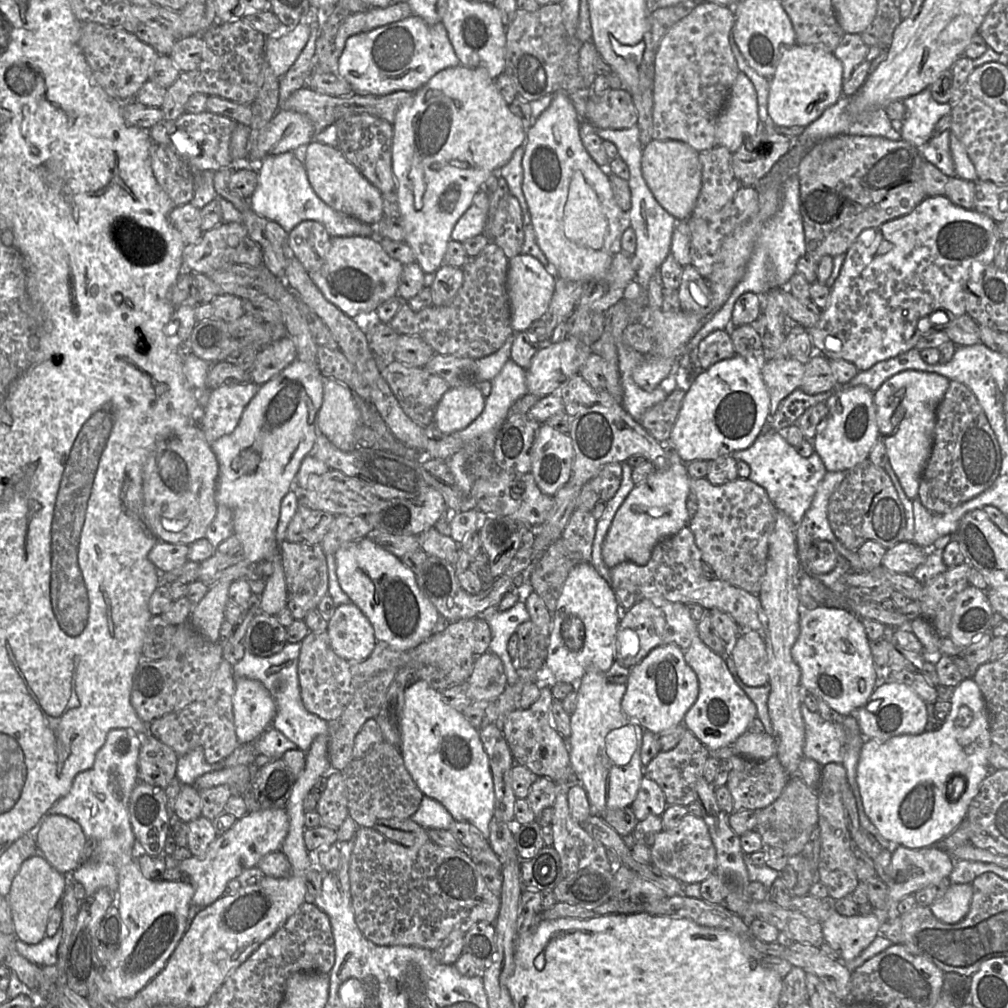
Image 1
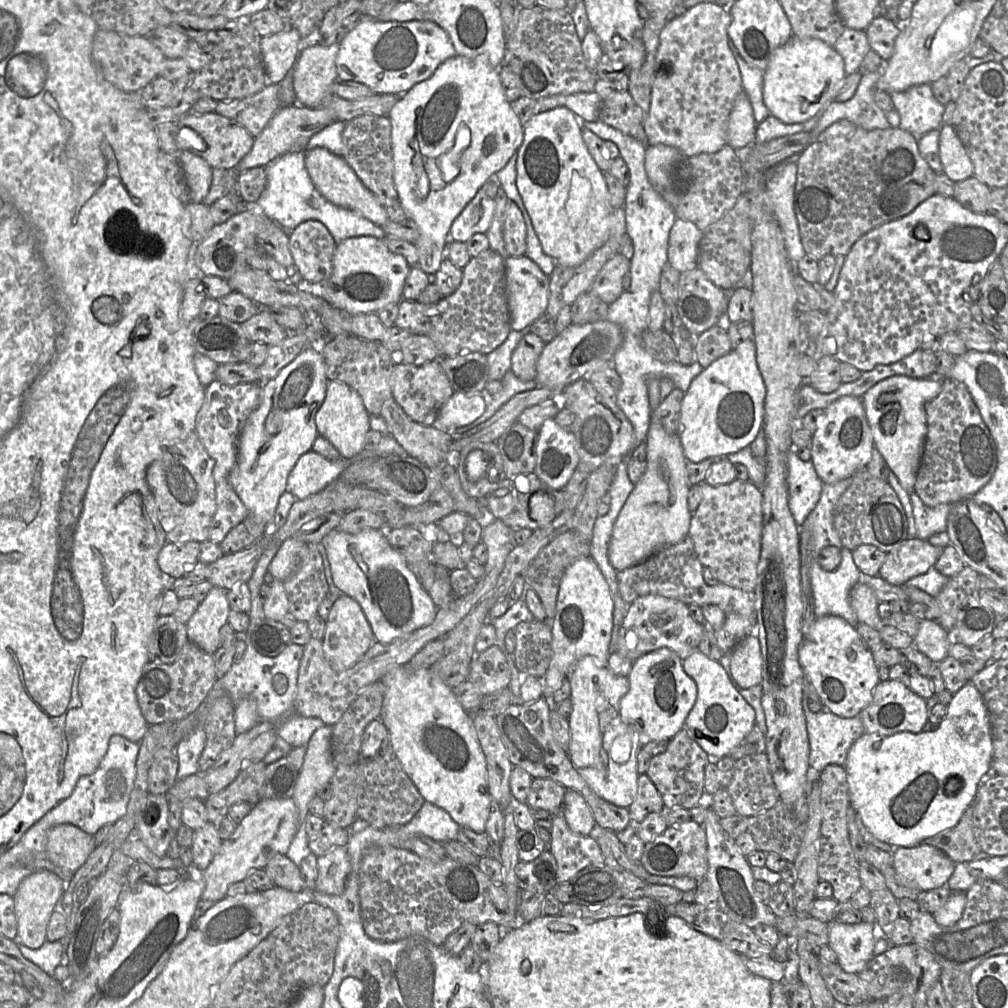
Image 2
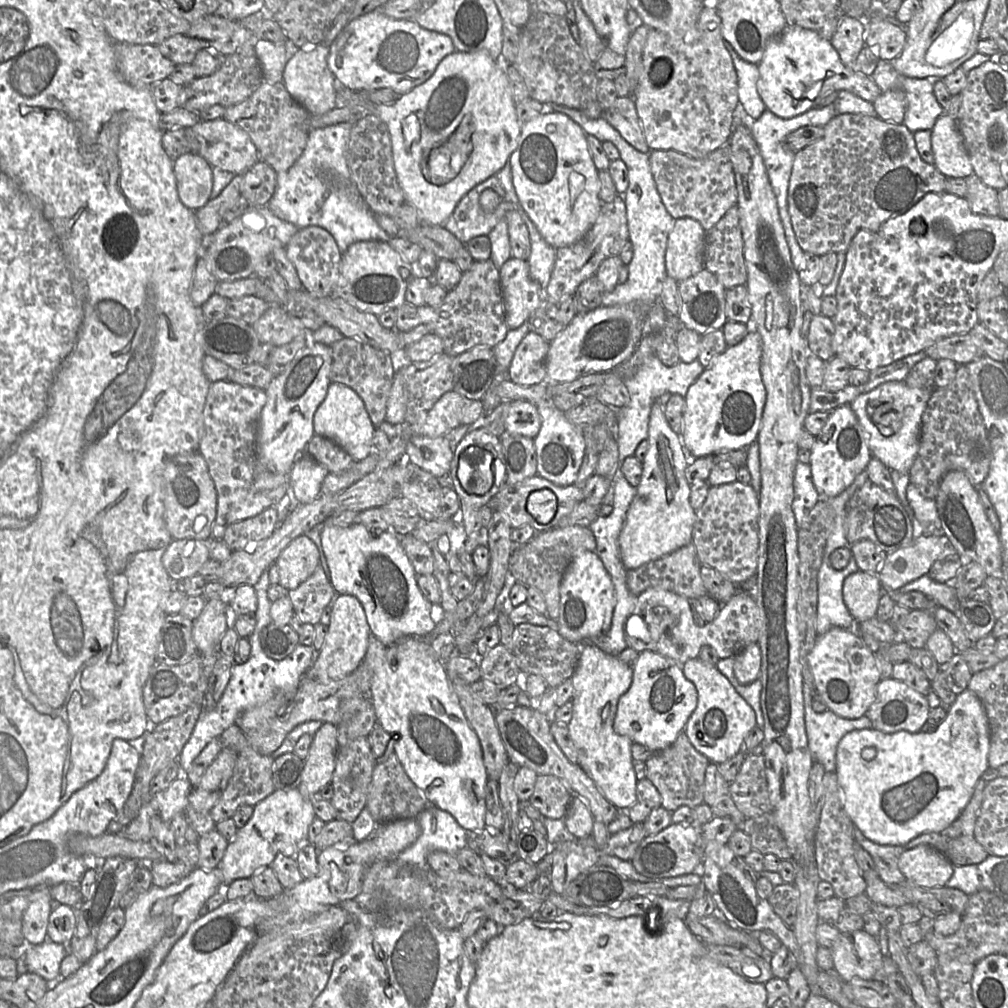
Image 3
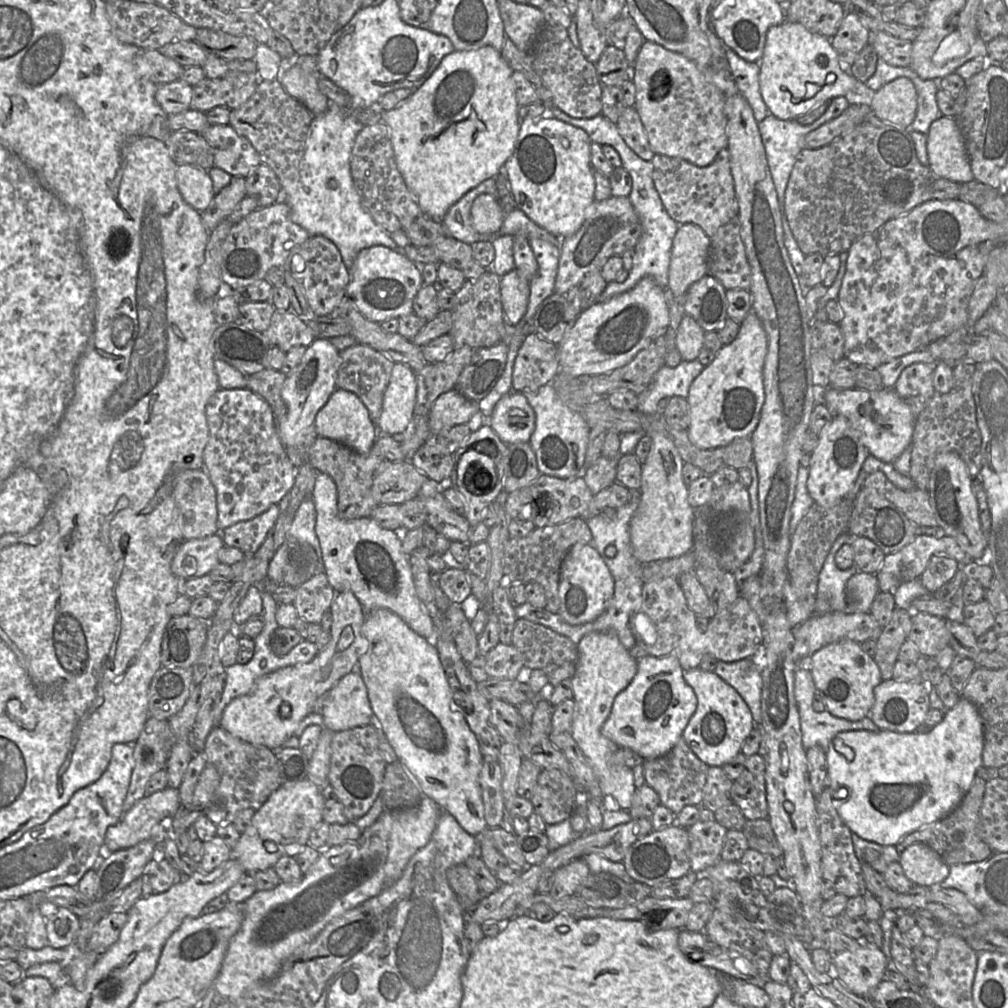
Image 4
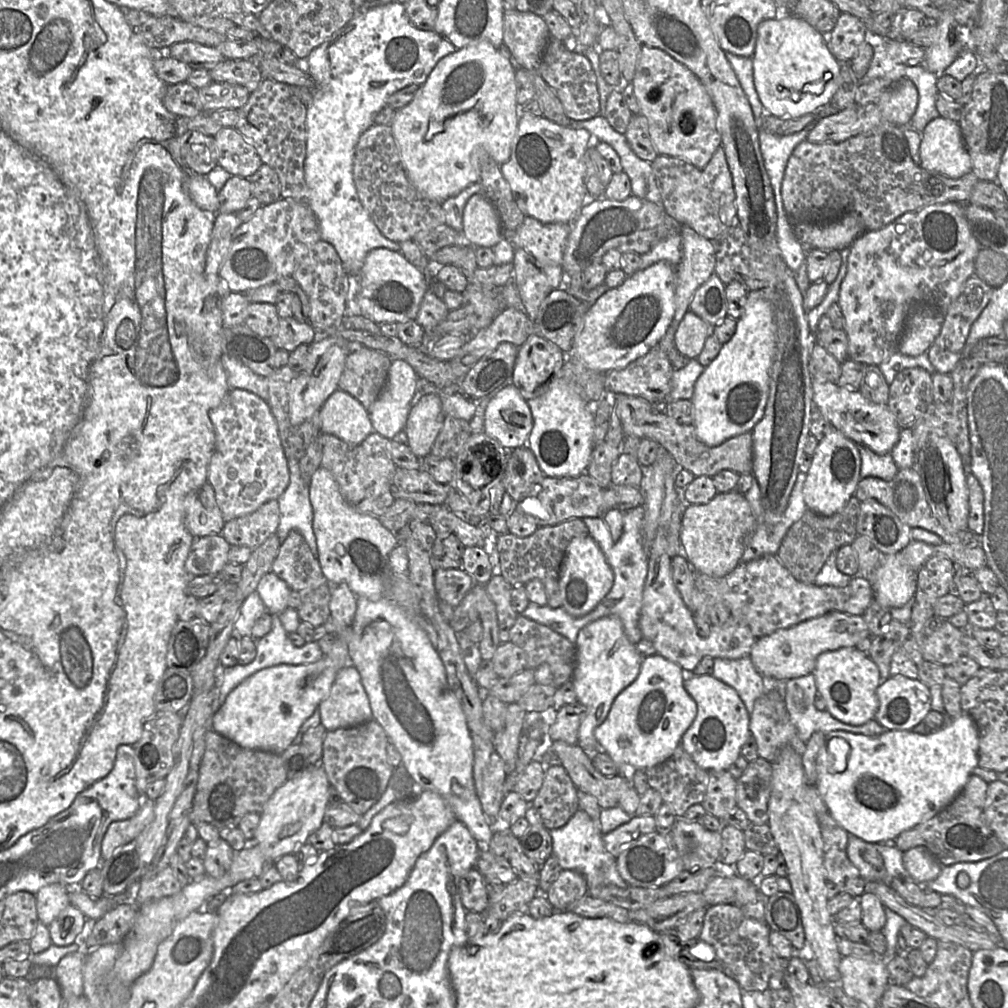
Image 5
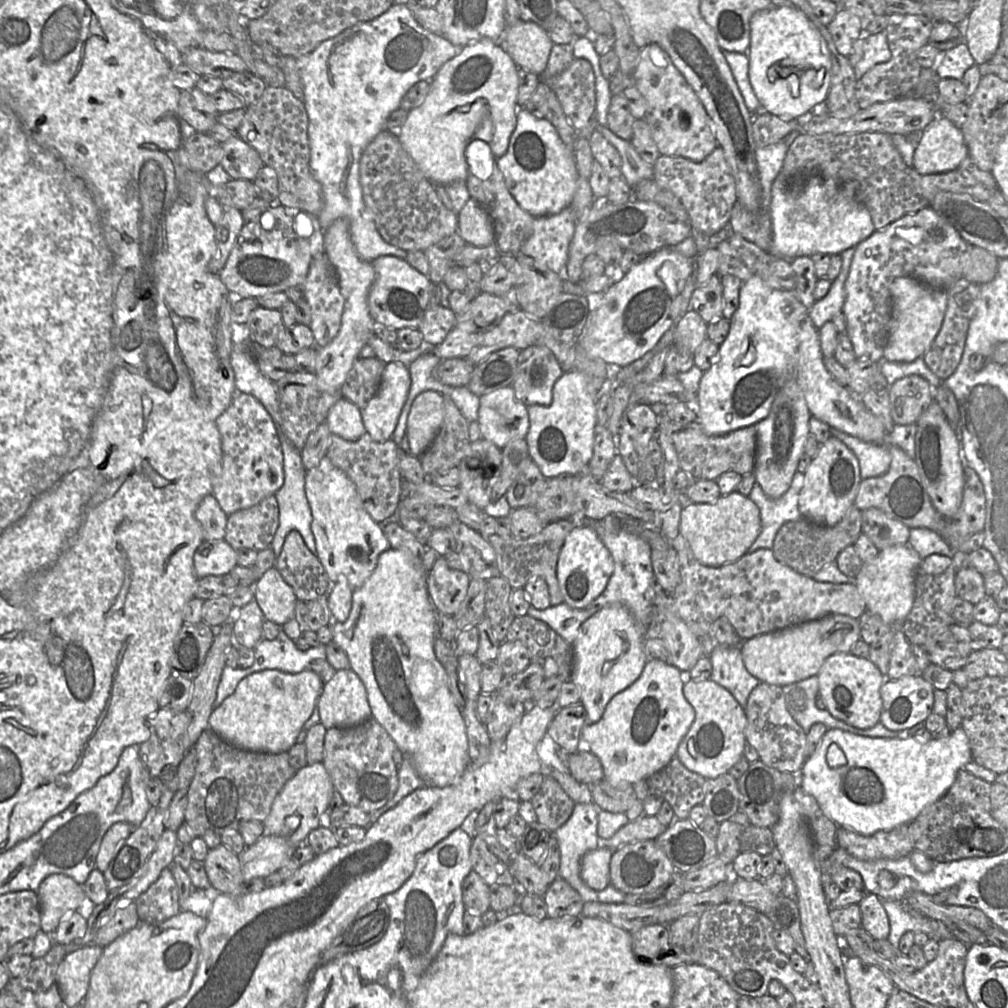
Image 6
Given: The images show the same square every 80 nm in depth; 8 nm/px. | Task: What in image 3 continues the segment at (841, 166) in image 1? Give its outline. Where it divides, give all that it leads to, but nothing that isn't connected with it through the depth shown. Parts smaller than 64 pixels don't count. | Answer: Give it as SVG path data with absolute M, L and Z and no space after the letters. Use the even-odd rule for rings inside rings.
M839 114L824 126L824 135L821 139L795 154L788 188L788 209L796 239L805 253L823 256L827 253L846 252L851 241L859 231L876 231L888 219L906 213L926 194L945 192L946 180L947 177L940 173L934 165L922 160L917 151L913 133L904 124L887 122L878 118L878 116Z

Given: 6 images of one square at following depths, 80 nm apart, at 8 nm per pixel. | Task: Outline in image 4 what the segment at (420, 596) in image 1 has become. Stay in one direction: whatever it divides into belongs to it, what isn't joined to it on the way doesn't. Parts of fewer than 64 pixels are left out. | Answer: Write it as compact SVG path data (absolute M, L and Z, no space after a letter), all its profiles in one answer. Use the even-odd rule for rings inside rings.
M326 473L317 474L312 500L316 510L315 532L321 547L325 574L332 588L338 592L351 591L363 607L365 614L381 608L390 610L406 622L414 632L428 639L434 632L433 620L426 606L417 596L409 556L402 551L401 532L384 529L371 517L351 520L340 518L337 508L337 486Z

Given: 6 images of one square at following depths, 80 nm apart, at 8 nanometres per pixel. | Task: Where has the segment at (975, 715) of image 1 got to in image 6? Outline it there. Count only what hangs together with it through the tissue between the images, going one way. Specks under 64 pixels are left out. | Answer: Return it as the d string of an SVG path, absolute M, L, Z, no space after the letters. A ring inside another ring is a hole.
M961 727L944 738L928 741L915 738L883 738L857 735L838 728L828 729L814 753L800 770L800 787L813 796L823 813L838 827L845 827L862 835L888 831L903 823L910 823L921 811L941 798L953 785L959 770L972 759L969 739Z

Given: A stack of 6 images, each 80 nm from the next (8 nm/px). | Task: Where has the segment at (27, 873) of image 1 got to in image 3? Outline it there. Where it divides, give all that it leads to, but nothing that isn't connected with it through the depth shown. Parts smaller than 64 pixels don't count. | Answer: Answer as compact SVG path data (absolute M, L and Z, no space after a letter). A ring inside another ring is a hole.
M42 886L33 889L30 903L22 916L22 933L27 942L40 945L46 939L49 916L52 911L50 887Z

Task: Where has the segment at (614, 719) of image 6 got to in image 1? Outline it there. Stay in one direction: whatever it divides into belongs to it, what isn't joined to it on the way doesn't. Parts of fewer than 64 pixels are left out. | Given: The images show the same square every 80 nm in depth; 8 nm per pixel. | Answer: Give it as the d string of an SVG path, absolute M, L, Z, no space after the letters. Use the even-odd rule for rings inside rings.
M674 644L654 648L630 668L626 692L621 701L623 714L644 730L656 735L683 724L686 712L698 697L698 679L684 659L684 651Z

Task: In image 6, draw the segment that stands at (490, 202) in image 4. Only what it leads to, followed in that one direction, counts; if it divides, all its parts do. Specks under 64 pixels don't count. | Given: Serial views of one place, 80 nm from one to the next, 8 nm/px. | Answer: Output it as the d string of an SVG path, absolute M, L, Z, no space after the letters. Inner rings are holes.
M469 198L458 214L457 232L466 243L477 247L495 243L493 222L486 210L473 198Z

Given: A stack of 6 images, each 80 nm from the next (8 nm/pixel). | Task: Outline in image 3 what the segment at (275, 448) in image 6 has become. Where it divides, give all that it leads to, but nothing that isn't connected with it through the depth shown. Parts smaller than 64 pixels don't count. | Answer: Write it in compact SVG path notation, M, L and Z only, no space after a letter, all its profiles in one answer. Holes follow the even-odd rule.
M230 380L216 381L210 385L204 408L199 452L208 465L217 492L217 512L211 533L211 537L215 540L223 538L229 525L262 513L267 508L275 506L285 494L290 493L288 478L285 483L272 490L260 491L255 488L254 481L258 471L256 438L261 412L266 402L265 391L256 387L241 385Z

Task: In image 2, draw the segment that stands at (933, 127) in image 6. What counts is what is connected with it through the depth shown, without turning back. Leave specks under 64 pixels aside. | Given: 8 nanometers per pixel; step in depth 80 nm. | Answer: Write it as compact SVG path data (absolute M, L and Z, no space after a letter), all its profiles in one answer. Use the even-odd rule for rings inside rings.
M942 125L939 131L939 154L943 173L955 183L972 177L973 163L953 125Z

